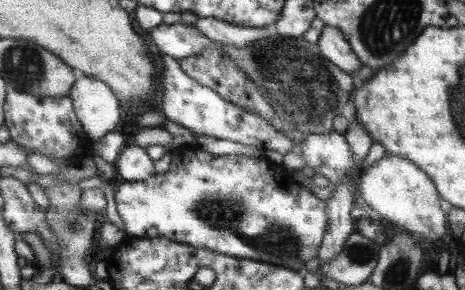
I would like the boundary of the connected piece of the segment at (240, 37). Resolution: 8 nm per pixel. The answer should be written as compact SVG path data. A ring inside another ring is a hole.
M206 17L197 19L194 23L197 30L209 37L214 42L222 44L232 44L243 46L252 44L258 40L268 38L268 28L252 28L246 27L242 29L240 26L231 25L224 21L214 19L214 17Z

